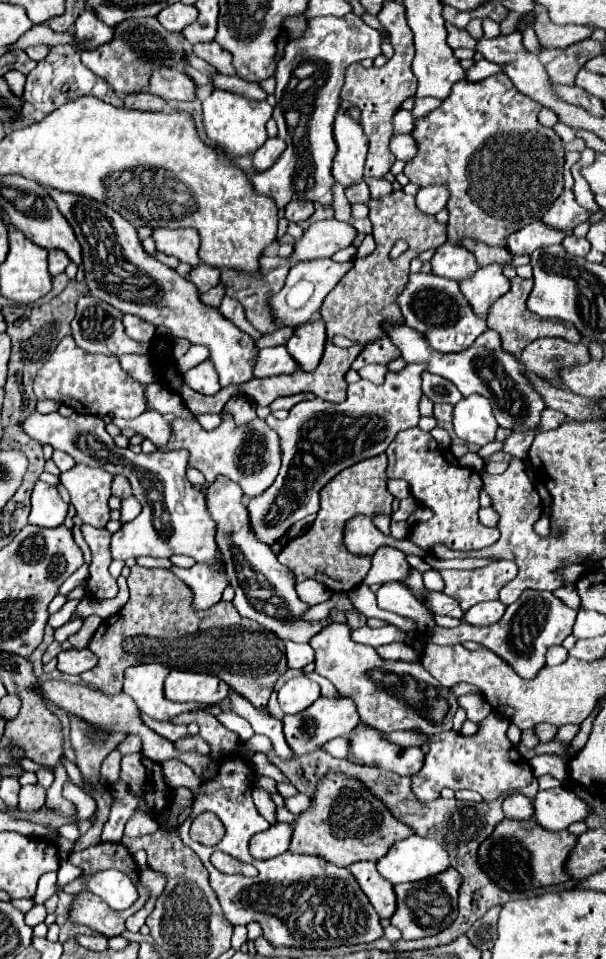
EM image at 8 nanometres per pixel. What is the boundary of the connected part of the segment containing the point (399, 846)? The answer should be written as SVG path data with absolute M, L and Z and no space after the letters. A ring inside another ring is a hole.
M412 835L392 845L388 855L378 861L378 871L392 885L434 877L450 867L448 851L436 839Z

